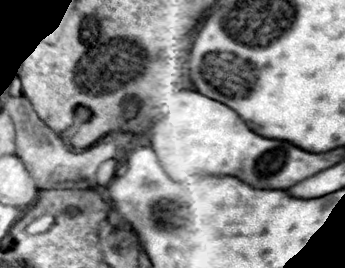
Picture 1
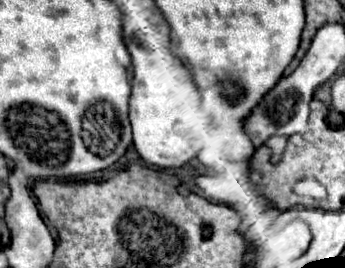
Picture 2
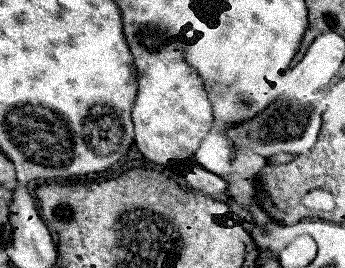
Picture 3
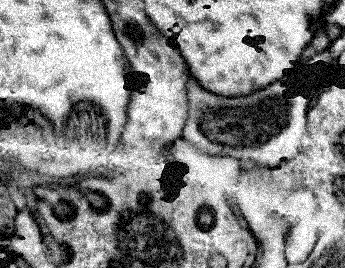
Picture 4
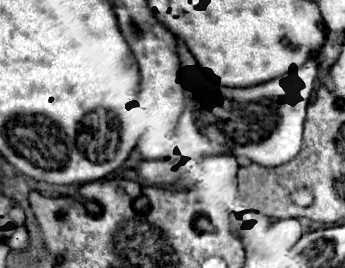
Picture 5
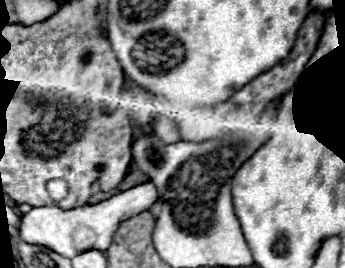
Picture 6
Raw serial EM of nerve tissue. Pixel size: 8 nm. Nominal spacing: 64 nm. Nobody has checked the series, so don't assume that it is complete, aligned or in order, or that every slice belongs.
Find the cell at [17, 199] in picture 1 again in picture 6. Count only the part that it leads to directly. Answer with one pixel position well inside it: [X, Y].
[91, 265]

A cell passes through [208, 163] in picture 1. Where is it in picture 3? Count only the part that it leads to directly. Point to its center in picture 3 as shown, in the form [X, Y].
[172, 114]

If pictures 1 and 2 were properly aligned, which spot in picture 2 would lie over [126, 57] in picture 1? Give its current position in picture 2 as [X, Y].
[136, 228]

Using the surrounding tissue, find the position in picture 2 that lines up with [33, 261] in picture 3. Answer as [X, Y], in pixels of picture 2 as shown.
[31, 264]

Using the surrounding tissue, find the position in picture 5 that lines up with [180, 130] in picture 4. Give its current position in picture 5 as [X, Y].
[181, 126]

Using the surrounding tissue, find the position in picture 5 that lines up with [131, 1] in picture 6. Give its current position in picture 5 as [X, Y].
[42, 155]

